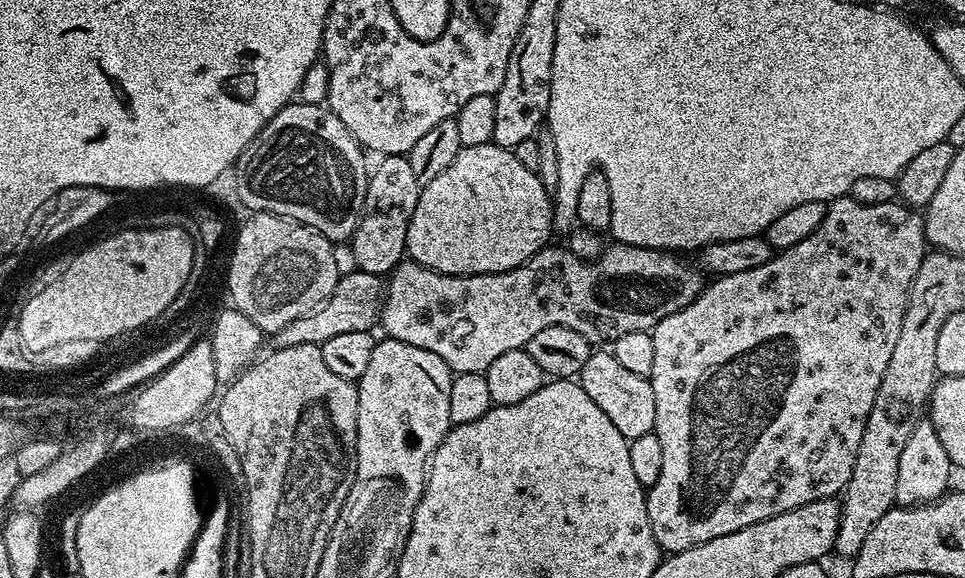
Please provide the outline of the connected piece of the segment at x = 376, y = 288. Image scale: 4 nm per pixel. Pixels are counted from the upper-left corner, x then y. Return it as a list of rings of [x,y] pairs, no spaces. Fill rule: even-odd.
[[[355,271],[341,276],[340,281],[334,286],[330,298],[319,308],[310,310],[294,322],[282,326],[278,331],[271,333],[272,348],[285,348],[286,346],[306,346],[307,344],[325,344],[337,334],[350,334],[353,330],[366,332],[377,323],[380,306],[382,303],[381,277],[369,272]]]

